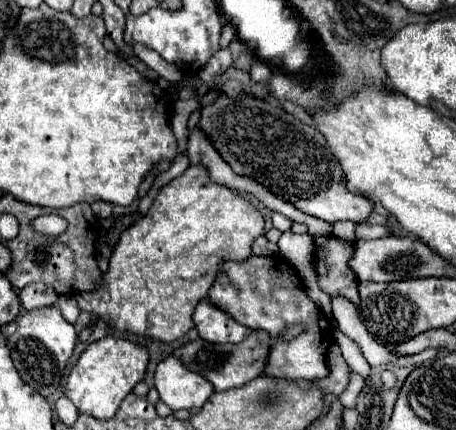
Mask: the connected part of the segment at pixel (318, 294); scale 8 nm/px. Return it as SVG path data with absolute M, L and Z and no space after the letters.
M282 236L278 240L278 248L280 248L280 256L284 256L296 268L312 302L322 310L322 314L330 316L332 314L330 296L326 296L318 288L318 278L314 276L314 264L312 264L314 244L310 236Z

